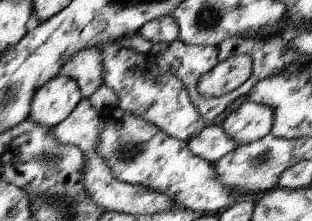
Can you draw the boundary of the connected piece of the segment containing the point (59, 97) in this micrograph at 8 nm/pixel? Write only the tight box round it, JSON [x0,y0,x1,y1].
[29,74,83,129]

